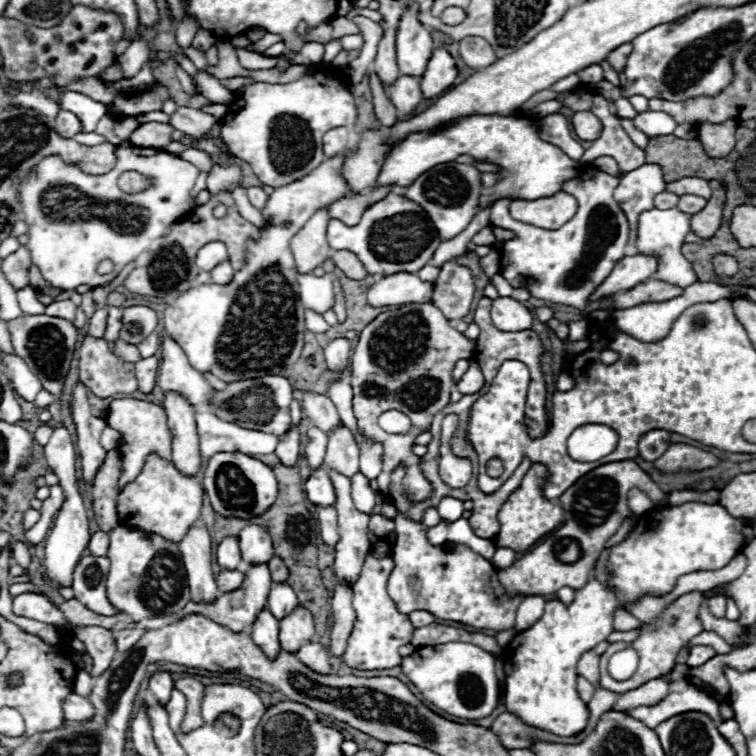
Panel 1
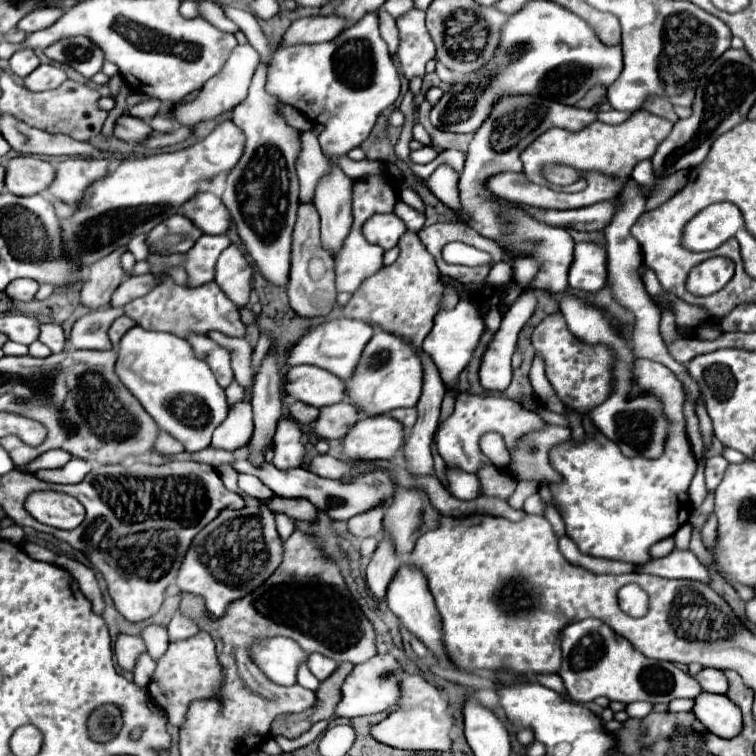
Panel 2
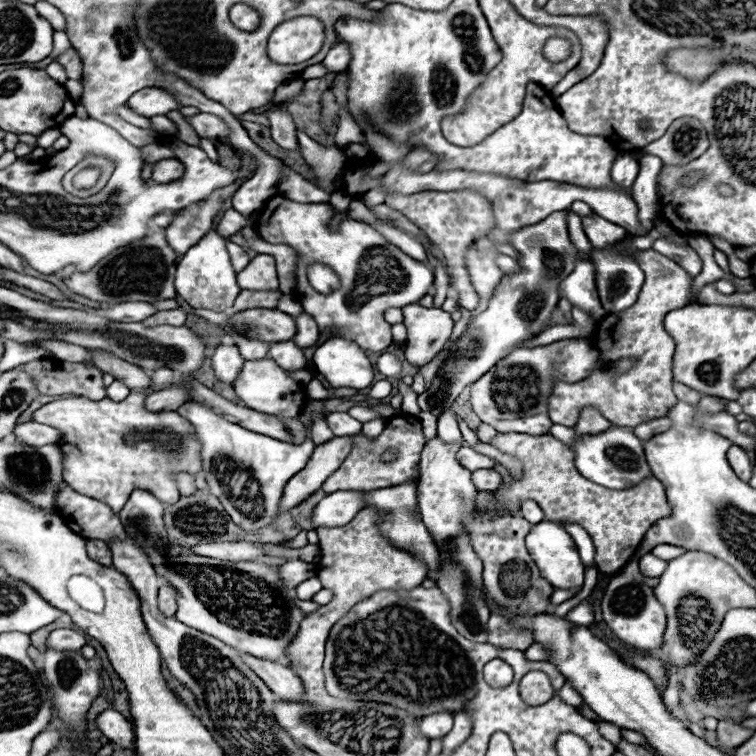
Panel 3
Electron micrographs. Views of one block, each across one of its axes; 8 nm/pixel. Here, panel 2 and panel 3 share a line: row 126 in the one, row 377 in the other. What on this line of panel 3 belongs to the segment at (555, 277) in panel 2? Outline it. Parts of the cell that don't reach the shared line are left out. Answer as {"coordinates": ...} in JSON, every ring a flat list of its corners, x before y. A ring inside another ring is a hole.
{"coordinates":[[560,340,538,348,516,348,472,384,472,408,482,422,494,426,498,432,548,434,552,426,548,418,548,396,552,392,554,374,560,380,578,382,590,374,594,362,596,350,592,350,588,340]]}

